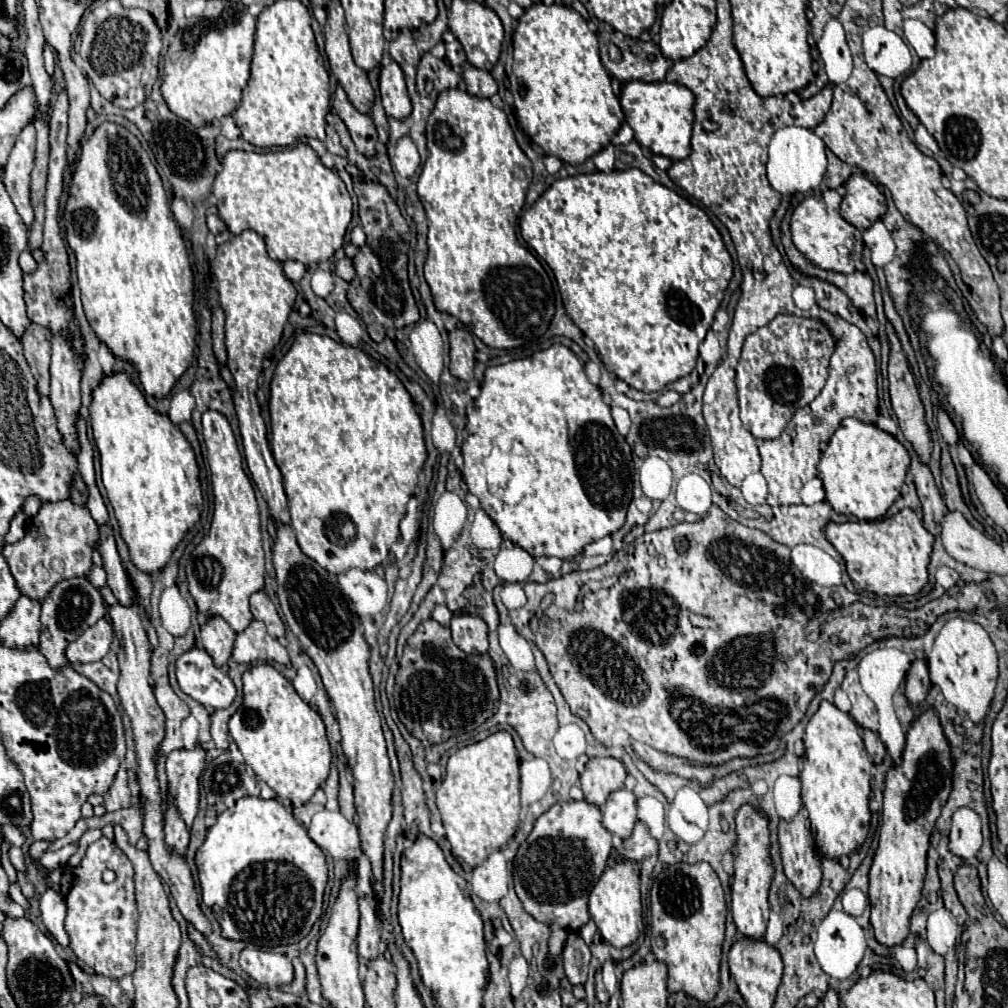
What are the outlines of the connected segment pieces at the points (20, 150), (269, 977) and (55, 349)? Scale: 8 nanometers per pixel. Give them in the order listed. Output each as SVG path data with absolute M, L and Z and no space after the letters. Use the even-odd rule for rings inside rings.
M28 124L18 134L2 174L2 182L26 228L30 228L30 224L34 222L34 210L30 204L30 172L34 166L34 142L36 142L36 130L32 124Z
M242 950L240 966L252 980L268 988L280 988L294 980L292 962L286 956L266 950Z
M54 334L52 340L52 362L50 362L50 400L56 410L58 430L64 436L66 446L70 446L78 454L78 440L74 428L74 414L80 410L78 390L82 370L74 358L70 342L66 342L64 334Z

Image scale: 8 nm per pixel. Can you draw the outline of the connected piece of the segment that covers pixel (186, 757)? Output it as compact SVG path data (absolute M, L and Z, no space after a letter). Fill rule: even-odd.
M194 746L192 750L174 750L166 760L166 774L170 784L170 794L174 794L176 806L186 818L186 824L192 826L192 820L198 812L198 776L206 764L206 750Z

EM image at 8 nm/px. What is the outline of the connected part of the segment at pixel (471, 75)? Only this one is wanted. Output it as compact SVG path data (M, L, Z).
M468 66L464 70L464 82L466 90L476 98L492 98L496 94L496 80L488 70L478 70L474 66Z

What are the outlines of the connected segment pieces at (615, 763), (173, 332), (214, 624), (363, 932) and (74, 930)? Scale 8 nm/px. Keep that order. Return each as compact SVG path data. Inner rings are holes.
M590 758L580 776L584 800L592 806L602 806L614 790L624 786L626 768L616 758Z
M104 122L92 138L82 144L64 210L64 224L68 246L78 260L84 312L98 340L104 342L116 358L136 368L138 380L148 396L168 396L194 358L194 276L162 180L134 134Z
M208 618L200 630L202 648L212 656L218 668L228 666L236 632L222 618Z
M362 896L358 898L358 908L360 908L360 928L358 928L358 954L364 960L376 958L378 956L378 944L380 944L380 934L378 934L378 918L374 914L374 902L372 896Z
M100 838L90 844L82 866L76 870L76 882L66 896L68 916L66 932L70 936L70 948L78 960L94 970L96 974L108 978L122 978L134 970L134 926L138 920L134 906L134 870L124 852L118 850L108 838ZM104 870L112 870L116 878L104 882Z

